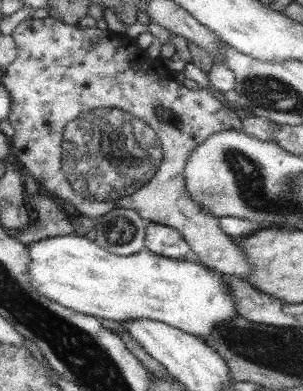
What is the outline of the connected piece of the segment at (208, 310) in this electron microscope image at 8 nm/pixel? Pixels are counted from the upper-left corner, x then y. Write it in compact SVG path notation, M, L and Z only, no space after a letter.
M75 234L52 236L32 242L26 245L26 254L28 254L26 276L29 284L39 294L55 304L96 316L100 320L115 320L120 323L124 320L146 318L161 321L167 326L178 328L204 341L213 327L222 323L222 320L237 315L234 300L222 283L222 276L218 276L215 271L208 270L197 261L157 256L145 248L135 254L117 256L103 250L86 237Z

